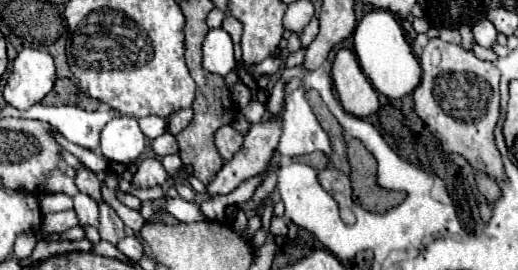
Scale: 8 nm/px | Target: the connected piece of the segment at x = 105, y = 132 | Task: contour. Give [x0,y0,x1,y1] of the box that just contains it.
[101,116,145,164]

